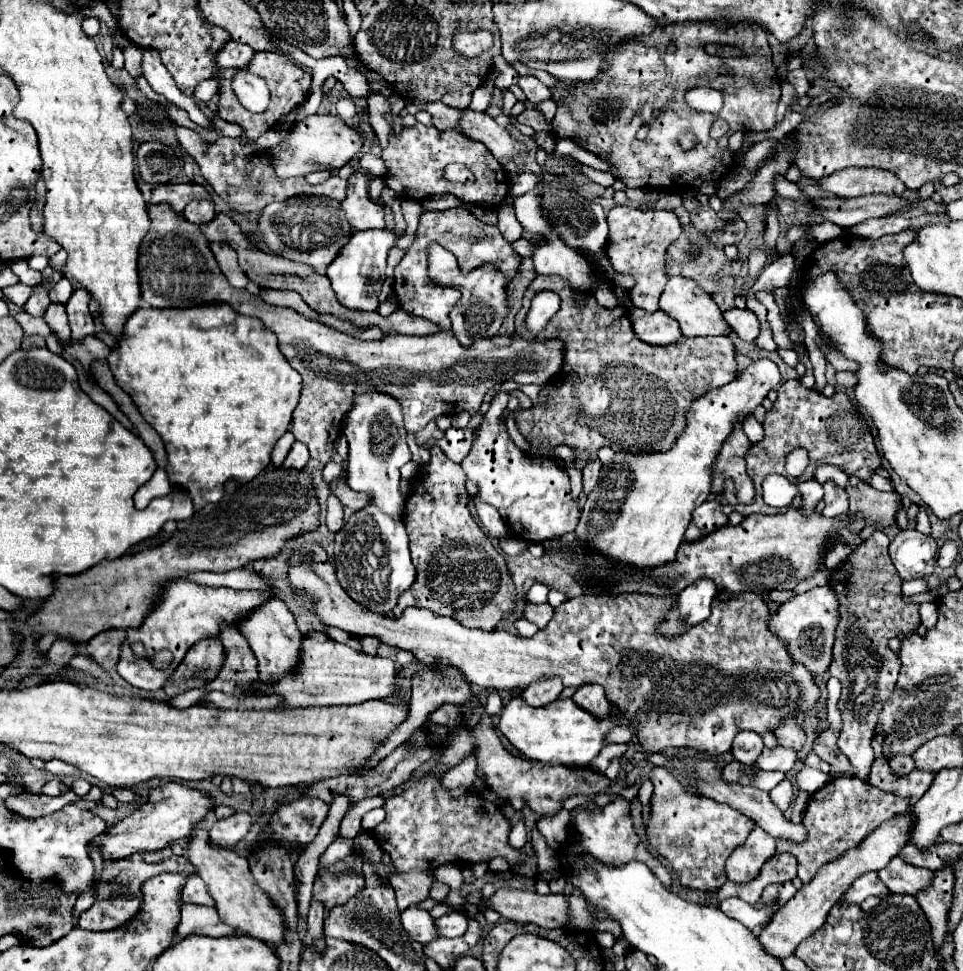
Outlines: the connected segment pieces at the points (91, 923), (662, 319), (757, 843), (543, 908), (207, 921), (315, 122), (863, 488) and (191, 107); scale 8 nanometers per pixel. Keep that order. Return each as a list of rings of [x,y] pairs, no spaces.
[[[112,895],[86,909],[78,919],[78,927],[86,931],[110,931],[128,923],[138,913],[138,909],[140,899],[136,895]]]
[[[630,309],[630,323],[634,333],[650,345],[670,345],[680,339],[680,327],[664,311],[648,313],[644,309]]]
[[[754,827],[746,843],[738,847],[726,861],[726,875],[732,883],[748,883],[756,879],[760,867],[776,853],[776,839],[764,829]]]
[[[502,887],[498,889],[492,899],[482,905],[480,911],[486,907],[498,911],[504,919],[514,923],[534,923],[544,929],[558,929],[568,927],[568,899],[560,893],[556,895],[538,895],[530,891],[516,891]]]
[[[182,905],[182,919],[176,929],[176,935],[208,935],[208,937],[226,937],[236,935],[234,927],[228,927],[218,915],[214,907],[200,907],[200,905]]]
[[[312,115],[302,123],[294,125],[286,141],[274,147],[274,171],[278,177],[304,177],[312,171],[340,169],[350,163],[362,151],[364,139],[354,129],[348,127],[338,115]]]
[[[858,477],[848,479],[846,485],[852,523],[850,531],[862,531],[864,527],[894,527],[896,513],[902,509],[902,497],[898,493],[882,493],[862,483]]]
[[[146,49],[146,51],[144,51],[142,71],[144,71],[146,81],[150,83],[150,87],[152,87],[156,93],[164,95],[164,97],[166,97],[168,101],[172,101],[176,107],[188,111],[188,115],[190,115],[190,119],[192,119],[194,123],[198,123],[198,125],[202,125],[202,127],[210,127],[210,119],[200,111],[198,103],[196,103],[192,97],[188,97],[188,95],[184,95],[184,93],[178,91],[172,75],[170,75],[168,69],[162,65],[160,55],[158,55],[156,51],[152,51],[152,49]]]

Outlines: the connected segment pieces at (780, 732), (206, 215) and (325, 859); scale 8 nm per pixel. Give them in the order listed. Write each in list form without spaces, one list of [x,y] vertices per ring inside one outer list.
[[[786,715],[784,723],[780,723],[780,727],[776,727],[776,731],[772,731],[776,735],[778,745],[782,747],[790,747],[796,753],[804,749],[804,741],[806,741],[806,733],[798,723],[796,715]]]
[[[194,199],[192,203],[186,205],[184,217],[194,225],[202,225],[202,223],[210,223],[216,217],[216,211],[214,211],[214,205],[210,201]]]
[[[338,836],[336,840],[328,846],[324,855],[320,857],[319,866],[321,867],[329,864],[335,864],[347,855],[353,853],[355,849],[353,842],[353,839]]]

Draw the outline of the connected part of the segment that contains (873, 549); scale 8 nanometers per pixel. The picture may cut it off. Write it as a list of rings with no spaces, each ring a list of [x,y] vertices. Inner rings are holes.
[[[874,531],[840,569],[832,573],[832,589],[840,599],[840,623],[836,629],[834,657],[830,663],[830,675],[840,679],[840,713],[842,729],[838,737],[840,751],[848,757],[854,767],[854,777],[868,783],[868,771],[876,759],[872,751],[872,731],[876,727],[876,717],[896,687],[900,659],[890,651],[888,639],[906,637],[914,633],[920,625],[918,605],[902,601],[902,579],[888,555],[890,539],[882,531]]]

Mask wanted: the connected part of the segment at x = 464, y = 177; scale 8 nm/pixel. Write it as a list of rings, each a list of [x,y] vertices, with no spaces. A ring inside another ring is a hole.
[[[452,163],[446,167],[446,179],[452,181],[452,183],[464,183],[464,185],[470,185],[474,181],[474,175],[464,167],[464,165],[458,165],[458,163]]]

